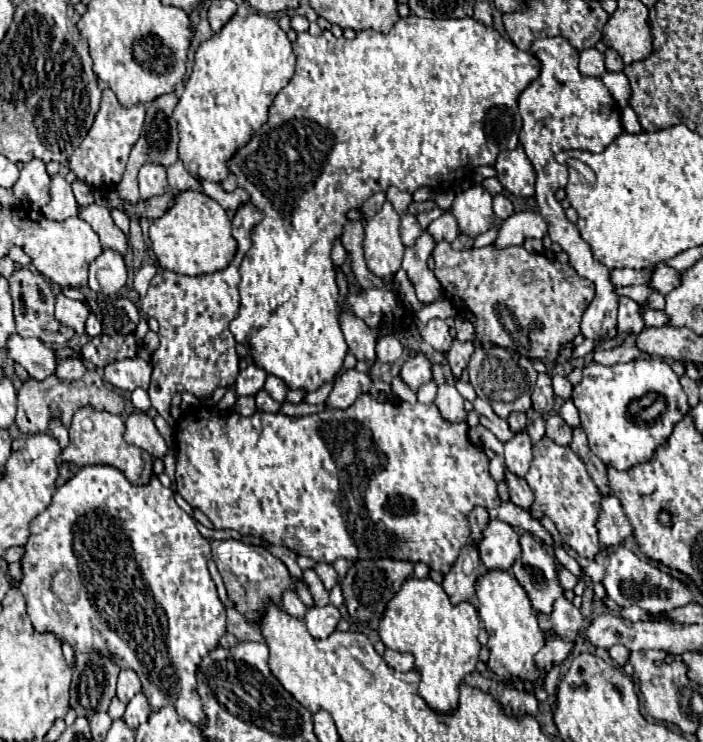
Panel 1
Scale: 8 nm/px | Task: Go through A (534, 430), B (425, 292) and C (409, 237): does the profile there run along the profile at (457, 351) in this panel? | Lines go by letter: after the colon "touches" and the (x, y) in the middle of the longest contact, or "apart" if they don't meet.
A: apart
B: apart
C: apart

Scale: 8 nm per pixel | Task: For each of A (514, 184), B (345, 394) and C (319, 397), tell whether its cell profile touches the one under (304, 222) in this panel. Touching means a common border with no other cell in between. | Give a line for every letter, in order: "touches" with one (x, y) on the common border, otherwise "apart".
A: touches (504, 150)
B: touches (337, 376)
C: touches (319, 387)

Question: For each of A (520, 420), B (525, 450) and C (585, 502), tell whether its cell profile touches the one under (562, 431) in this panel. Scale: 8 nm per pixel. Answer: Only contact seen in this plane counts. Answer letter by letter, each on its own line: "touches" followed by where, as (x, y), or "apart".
A: apart
B: apart
C: touches (555, 442)

